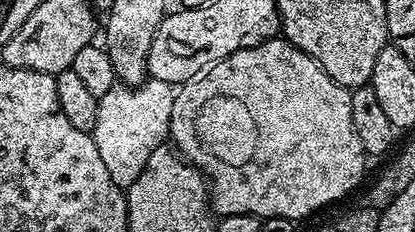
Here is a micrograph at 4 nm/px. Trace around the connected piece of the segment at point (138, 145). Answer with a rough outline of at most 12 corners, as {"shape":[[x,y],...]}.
{"shape":[[173,84],[115,85],[91,135],[108,177],[134,184],[167,142]]}

